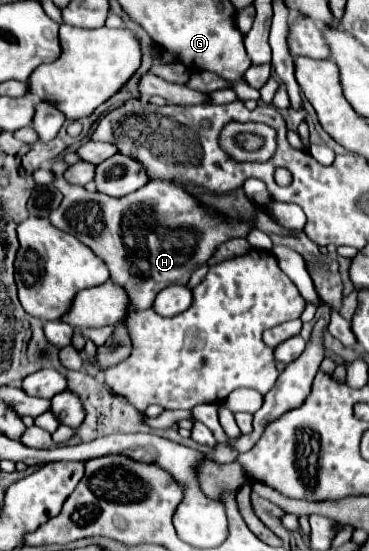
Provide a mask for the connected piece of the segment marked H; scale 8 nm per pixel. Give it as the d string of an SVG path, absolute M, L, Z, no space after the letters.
M63 177L55 185L65 197L51 213L51 223L77 237L107 263L111 279L129 293L133 311L149 309L157 293L169 285L187 285L191 273L205 265L221 243L247 237L255 227L253 219L235 219L205 207L181 185L167 179L149 181L125 197L91 193L81 185L67 183Z

